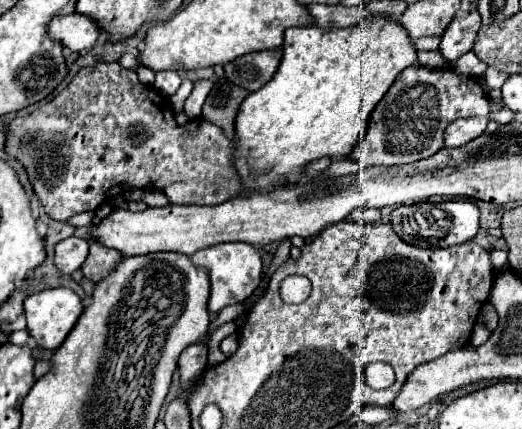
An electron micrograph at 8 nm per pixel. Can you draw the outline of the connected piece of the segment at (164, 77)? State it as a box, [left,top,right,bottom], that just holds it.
[155,70,181,96]

